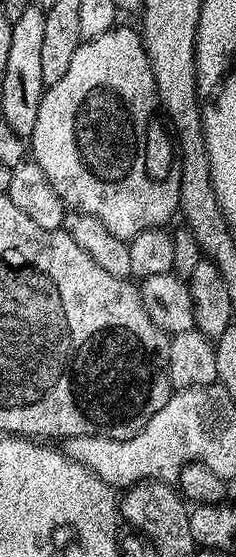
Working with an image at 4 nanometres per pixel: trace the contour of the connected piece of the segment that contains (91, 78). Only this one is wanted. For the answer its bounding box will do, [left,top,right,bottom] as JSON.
[29,28,179,240]

